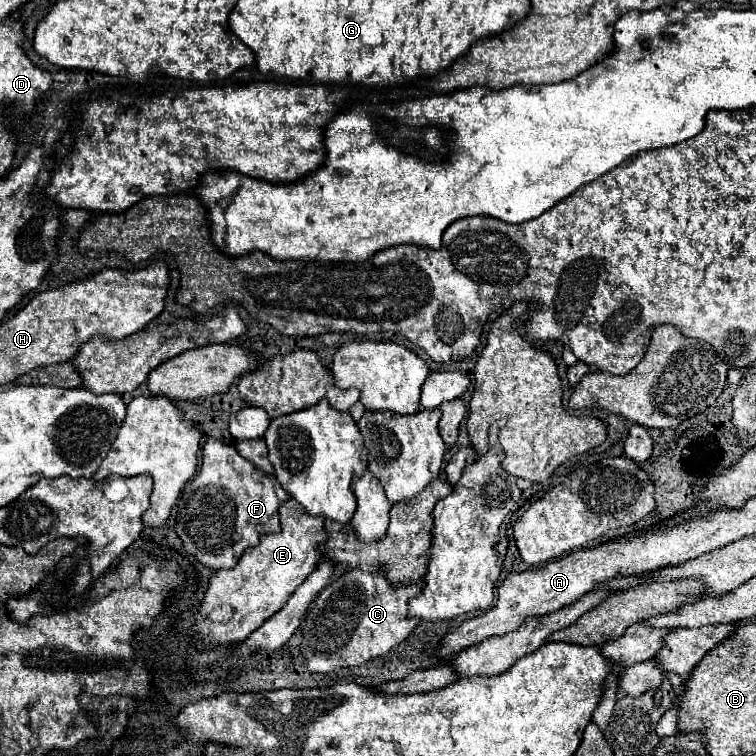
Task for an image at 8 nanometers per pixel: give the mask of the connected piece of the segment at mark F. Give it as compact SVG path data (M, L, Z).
M208 440L202 450L202 466L200 472L190 480L184 490L178 496L176 502L176 534L184 542L184 548L188 554L196 556L202 564L220 570L220 568L230 568L224 566L224 562L236 562L246 548L252 548L258 544L262 534L268 532L278 532L280 522L278 522L278 506L286 502L290 496L284 492L278 484L278 480L272 476L274 468L268 460L268 448L264 440L240 440L234 444L224 444L220 440Z

